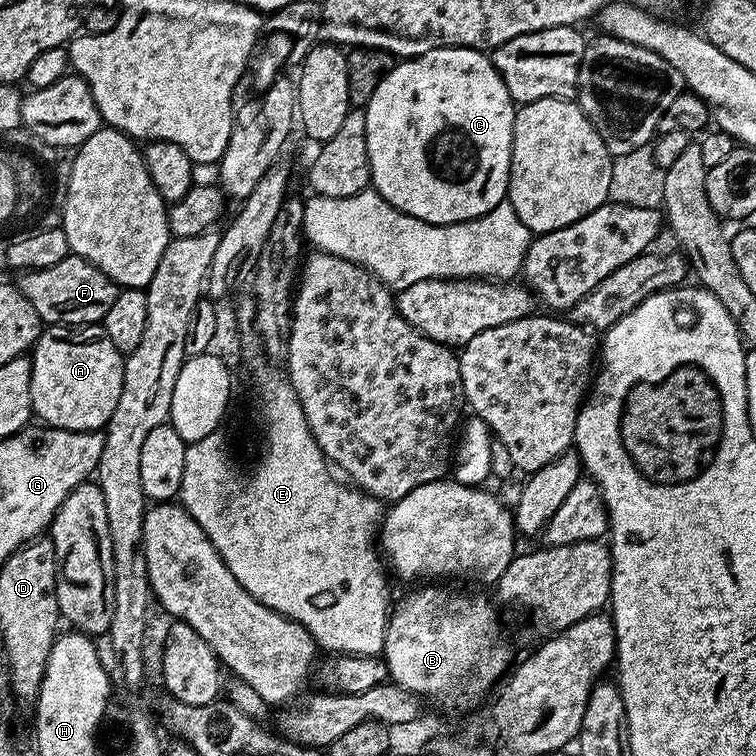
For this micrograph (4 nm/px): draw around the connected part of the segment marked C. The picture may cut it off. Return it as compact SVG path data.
M439 48L397 63L364 108L371 187L398 210L431 224L473 220L505 203L517 105L479 48Z

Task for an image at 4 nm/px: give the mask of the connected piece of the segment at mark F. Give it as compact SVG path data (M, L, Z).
M71 254L54 266L46 266L46 270L25 272L19 278L18 287L26 294L26 302L38 310L38 318L48 326L80 328L83 324L100 324L121 291L98 266Z

